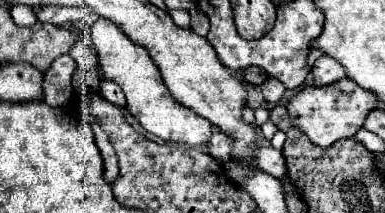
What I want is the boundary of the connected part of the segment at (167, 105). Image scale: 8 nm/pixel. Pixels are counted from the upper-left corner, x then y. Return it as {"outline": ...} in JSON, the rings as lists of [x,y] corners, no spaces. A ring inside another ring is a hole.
{"outline":[[[98,18],[92,24],[90,36],[92,36],[92,46],[98,54],[98,64],[100,64],[102,76],[106,80],[116,82],[124,90],[126,100],[128,100],[126,110],[142,124],[142,128],[146,132],[156,134],[162,140],[184,142],[188,146],[208,142],[208,138],[212,136],[210,122],[174,100],[174,96],[168,92],[166,84],[162,82],[162,74],[160,74],[158,66],[152,62],[148,50],[144,50],[140,44],[132,42],[112,20],[106,20],[106,18]]]}

